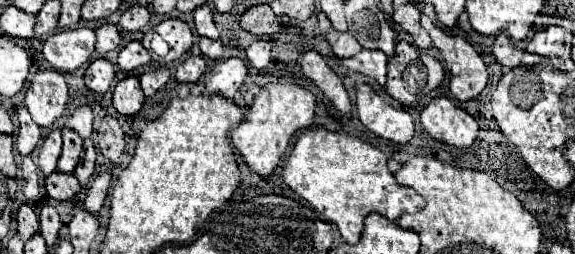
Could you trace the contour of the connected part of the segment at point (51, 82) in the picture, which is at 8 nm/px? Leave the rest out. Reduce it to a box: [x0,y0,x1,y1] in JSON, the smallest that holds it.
[25,70,67,128]

